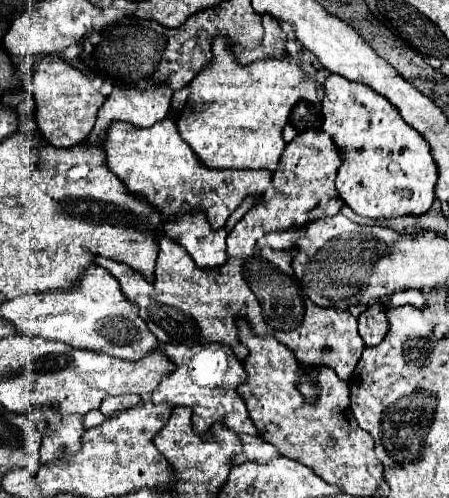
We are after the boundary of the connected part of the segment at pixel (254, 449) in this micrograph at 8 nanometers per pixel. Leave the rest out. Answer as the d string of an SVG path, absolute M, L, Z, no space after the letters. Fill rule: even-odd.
M240 434L239 437L242 440L242 444L244 444L244 452L238 458L234 458L234 464L242 464L242 462L268 462L268 460L272 460L272 456L274 458L282 456L276 446L272 446L270 448L272 452L270 452L268 446L266 446L268 442L262 436Z

